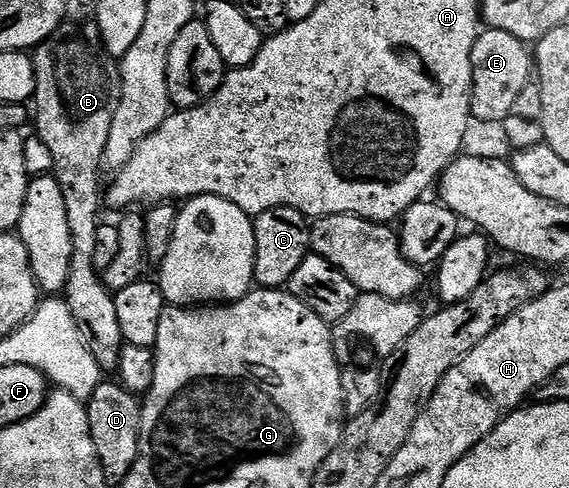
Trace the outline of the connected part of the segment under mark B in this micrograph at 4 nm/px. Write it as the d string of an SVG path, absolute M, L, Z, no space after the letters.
M63 23L48 40L41 41L33 50L36 91L32 102L32 125L34 121L35 127L38 128L35 129L36 135L44 139L48 151L52 151L52 176L60 183L60 191L64 193L64 208L68 211L68 231L72 231L72 267L68 271L64 299L72 311L72 319L76 319L76 327L80 327L80 331L86 337L88 351L92 351L92 359L100 363L103 374L114 375L120 367L124 342L120 335L120 322L116 316L114 294L106 286L96 263L92 263L92 258L96 248L96 231L100 224L98 212L104 209L104 151L108 147L108 131L112 131L118 94L122 92L122 71L119 62L106 50L97 25L70 24Z

